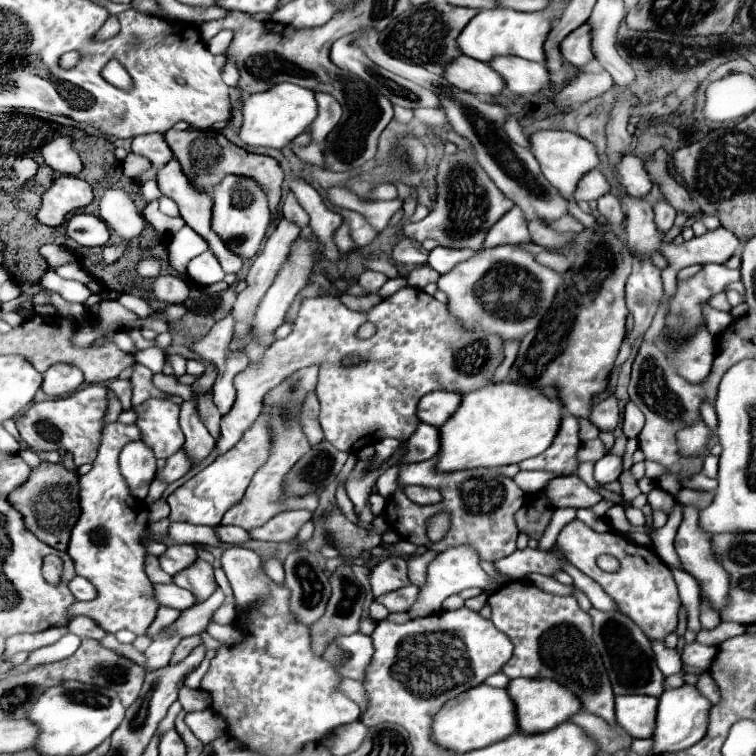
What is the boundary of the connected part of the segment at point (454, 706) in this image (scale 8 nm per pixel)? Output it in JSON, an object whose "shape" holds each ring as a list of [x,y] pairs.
{"shape":[[[480,684],[476,688],[466,690],[458,698],[444,704],[444,708],[436,714],[432,734],[434,740],[448,750],[454,752],[470,752],[484,748],[488,744],[500,742],[518,730],[516,706],[506,688],[492,688],[488,684]]]}

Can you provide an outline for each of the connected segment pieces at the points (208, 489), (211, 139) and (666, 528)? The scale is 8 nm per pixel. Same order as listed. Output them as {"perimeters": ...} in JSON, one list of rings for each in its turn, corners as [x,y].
{"perimeters":[[[[264,410],[232,450],[220,454],[210,466],[206,466],[202,472],[192,476],[186,484],[182,484],[168,496],[168,504],[172,508],[170,520],[218,526],[224,512],[242,500],[252,476],[266,462],[268,454],[270,454],[270,432],[268,432],[268,414]]],[[[170,128],[166,132],[166,142],[172,148],[176,160],[180,162],[184,174],[192,180],[194,186],[212,192],[212,188],[224,178],[224,174],[238,174],[238,176],[250,176],[254,178],[264,192],[268,194],[268,202],[270,202],[270,210],[272,214],[276,212],[276,206],[280,202],[280,190],[282,190],[282,180],[284,180],[284,172],[280,168],[280,164],[270,158],[270,156],[262,156],[262,154],[252,154],[246,152],[244,148],[232,144],[222,132],[216,130],[174,130]]],[[[676,504],[672,514],[668,516],[668,522],[662,528],[652,530],[652,534],[650,534],[656,554],[664,560],[664,564],[676,566],[676,568],[680,568],[680,564],[678,564],[678,556],[674,552],[674,536],[676,536],[680,522],[682,522],[682,506]]]]}

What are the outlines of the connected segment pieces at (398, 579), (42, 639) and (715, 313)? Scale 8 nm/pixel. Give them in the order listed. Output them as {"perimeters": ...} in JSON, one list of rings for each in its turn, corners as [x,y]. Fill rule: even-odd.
{"perimeters":[[[[390,558],[380,562],[372,574],[370,574],[370,586],[372,586],[372,596],[378,598],[382,594],[388,594],[392,590],[398,590],[402,586],[408,586],[408,564],[402,558]]],[[[50,628],[46,632],[38,632],[38,634],[20,634],[20,636],[12,636],[6,642],[6,656],[14,656],[16,652],[32,652],[36,648],[48,646],[58,642],[64,634],[68,634],[68,628]]],[[[704,306],[704,314],[708,320],[708,332],[710,334],[720,334],[732,324],[732,316],[728,312],[720,312],[720,310],[714,310],[710,306]]]]}

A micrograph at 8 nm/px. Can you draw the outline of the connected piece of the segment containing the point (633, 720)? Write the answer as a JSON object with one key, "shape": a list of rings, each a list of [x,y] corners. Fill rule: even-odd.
{"shape":[[[616,696],[616,722],[632,738],[652,738],[656,706],[658,698],[654,696]]]}

